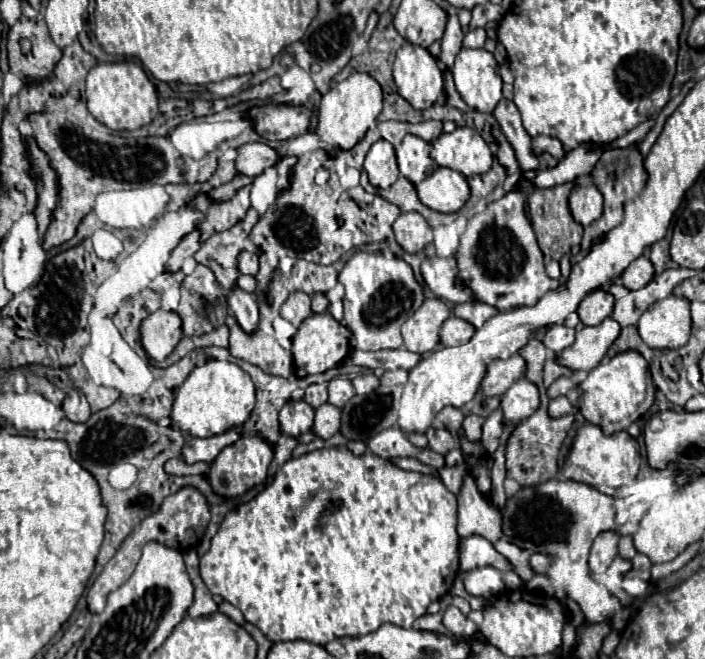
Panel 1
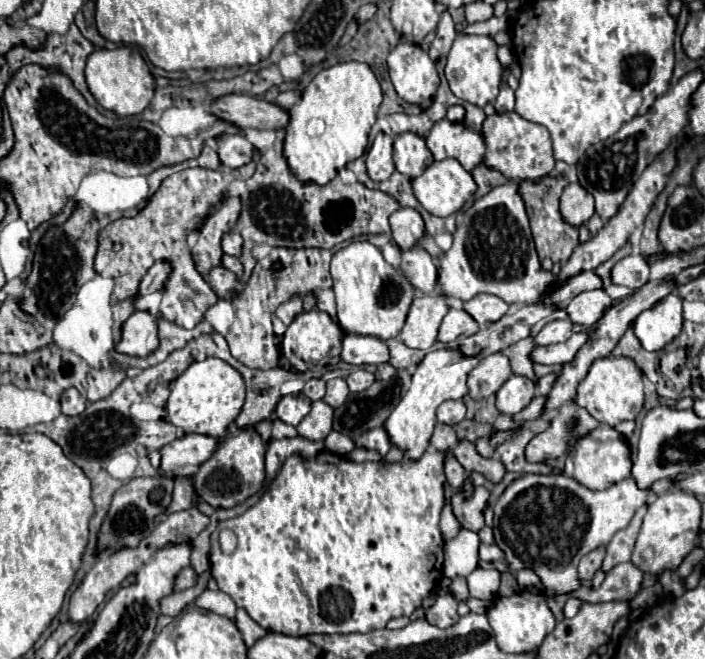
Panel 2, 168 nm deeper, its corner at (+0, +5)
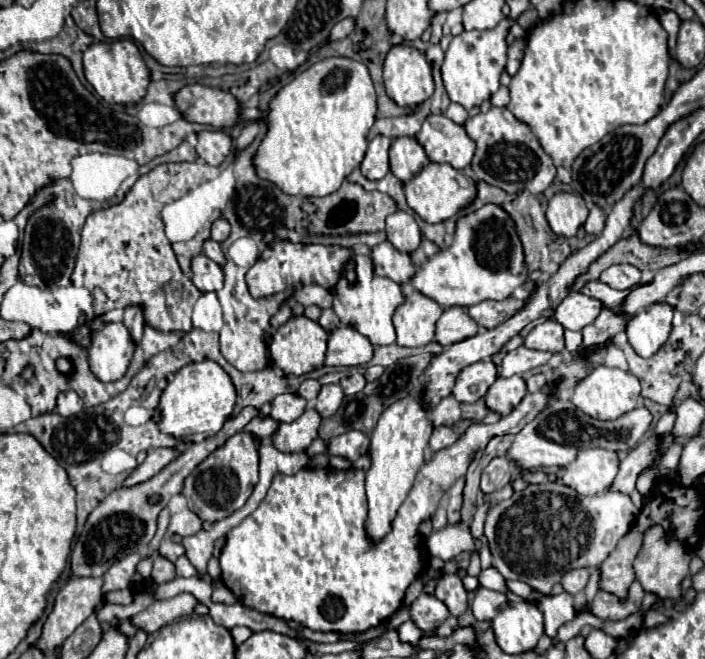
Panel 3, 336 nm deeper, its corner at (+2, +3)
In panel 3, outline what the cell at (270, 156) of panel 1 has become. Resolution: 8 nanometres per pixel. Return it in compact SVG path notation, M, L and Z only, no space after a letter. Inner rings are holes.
M202 131L198 133L198 157L208 165L222 165L222 161L230 155L232 137L226 131Z

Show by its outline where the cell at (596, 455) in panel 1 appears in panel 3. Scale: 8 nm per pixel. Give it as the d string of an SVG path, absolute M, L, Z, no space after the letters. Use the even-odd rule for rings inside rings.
M580 449L576 459L564 467L562 481L580 495L598 495L610 489L620 465L618 453L608 449Z

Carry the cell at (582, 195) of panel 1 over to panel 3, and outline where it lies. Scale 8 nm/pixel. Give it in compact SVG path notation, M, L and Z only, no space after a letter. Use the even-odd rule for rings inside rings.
M562 191L548 201L546 217L556 235L572 237L584 225L588 217L588 207L580 195Z

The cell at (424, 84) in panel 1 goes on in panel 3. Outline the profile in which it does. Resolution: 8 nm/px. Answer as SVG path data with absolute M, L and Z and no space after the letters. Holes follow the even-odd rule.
M394 45L384 59L384 85L398 105L420 105L434 93L430 65L418 49Z

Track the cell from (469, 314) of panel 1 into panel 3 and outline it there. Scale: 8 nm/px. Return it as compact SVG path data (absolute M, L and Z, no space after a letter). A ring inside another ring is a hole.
M508 297L504 301L482 301L482 303L468 307L466 311L478 325L492 329L492 327L504 323L508 317L512 317L522 305L524 305L524 301L520 301L516 297Z

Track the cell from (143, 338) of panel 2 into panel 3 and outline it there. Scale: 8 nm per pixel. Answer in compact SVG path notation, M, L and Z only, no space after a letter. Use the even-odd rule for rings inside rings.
M108 323L96 331L88 347L90 369L100 381L116 381L126 373L136 343L124 323Z

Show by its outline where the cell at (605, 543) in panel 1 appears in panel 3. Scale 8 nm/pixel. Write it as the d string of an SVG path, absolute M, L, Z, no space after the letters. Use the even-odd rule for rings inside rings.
M582 567L582 569L572 569L572 571L568 571L568 573L562 577L562 585L564 585L564 589L566 589L568 593L576 595L576 593L580 593L580 591L586 587L588 577L590 577L590 571L588 571L586 567Z

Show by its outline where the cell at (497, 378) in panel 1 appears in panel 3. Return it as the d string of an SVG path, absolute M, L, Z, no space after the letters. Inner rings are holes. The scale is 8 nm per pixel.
M492 359L472 363L458 373L452 395L460 403L476 403L488 393L490 385L496 379L498 379L498 367L494 365Z

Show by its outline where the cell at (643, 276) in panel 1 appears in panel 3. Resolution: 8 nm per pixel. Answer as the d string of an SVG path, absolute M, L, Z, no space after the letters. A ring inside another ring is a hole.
M630 263L612 265L606 271L602 271L602 275L600 275L600 281L610 285L612 289L632 289L634 285L640 283L640 279L642 279L640 269Z

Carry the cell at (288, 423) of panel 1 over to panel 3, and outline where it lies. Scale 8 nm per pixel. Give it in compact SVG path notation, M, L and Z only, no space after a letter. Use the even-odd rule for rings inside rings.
M278 395L272 401L272 419L282 421L282 423L292 423L296 421L304 411L306 411L308 401L300 395Z

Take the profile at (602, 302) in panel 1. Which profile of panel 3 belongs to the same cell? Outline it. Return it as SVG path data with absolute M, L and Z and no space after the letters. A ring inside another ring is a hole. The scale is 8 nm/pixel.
M570 293L554 311L554 317L564 329L582 331L590 325L602 311L602 303L584 293Z

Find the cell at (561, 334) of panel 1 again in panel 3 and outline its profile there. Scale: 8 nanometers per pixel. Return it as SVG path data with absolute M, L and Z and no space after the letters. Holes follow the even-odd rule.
M548 319L540 325L536 325L528 335L524 345L528 349L540 349L540 351L564 351L564 327Z

